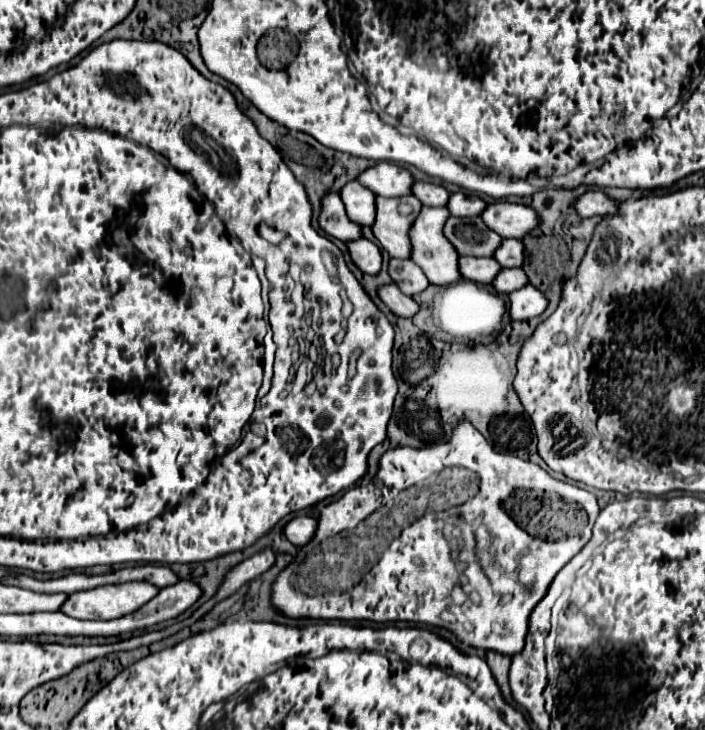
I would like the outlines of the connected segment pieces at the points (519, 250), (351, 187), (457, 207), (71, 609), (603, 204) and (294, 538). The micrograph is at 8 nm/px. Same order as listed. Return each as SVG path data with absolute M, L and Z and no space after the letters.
M503 239L499 249L495 249L495 261L503 267L521 267L523 265L523 245L519 239Z
M349 181L339 191L347 217L357 225L373 225L375 221L375 193L359 181Z
M457 191L457 193L451 195L451 201L447 203L447 209L455 217L475 217L485 209L485 201L479 199L477 195Z
M141 581L103 585L91 591L69 595L59 611L75 619L117 619L149 603L157 593L159 589L155 585Z
M587 191L575 201L575 211L579 217L593 217L601 215L605 217L607 213L617 213L617 201L611 201L603 191Z
M295 517L283 527L281 533L291 543L295 543L295 547L303 547L305 543L309 543L309 539L315 533L315 519L313 517Z

